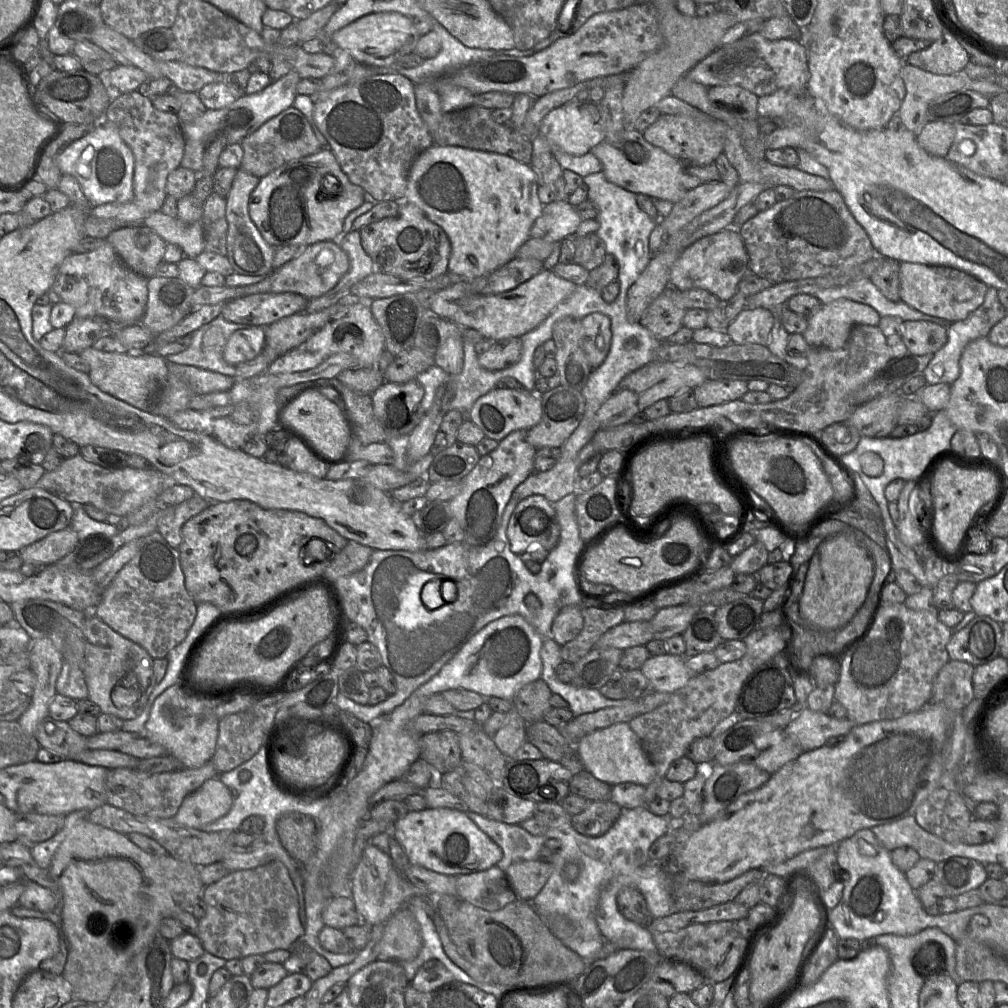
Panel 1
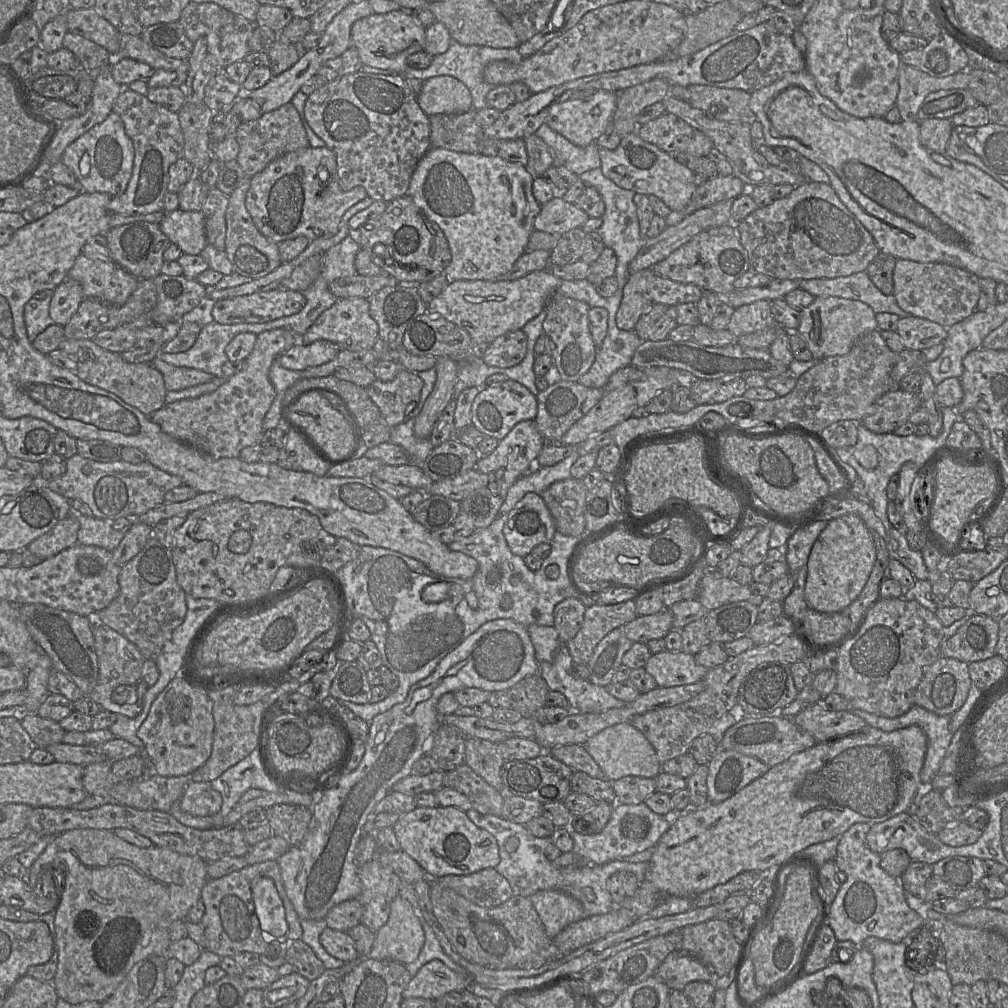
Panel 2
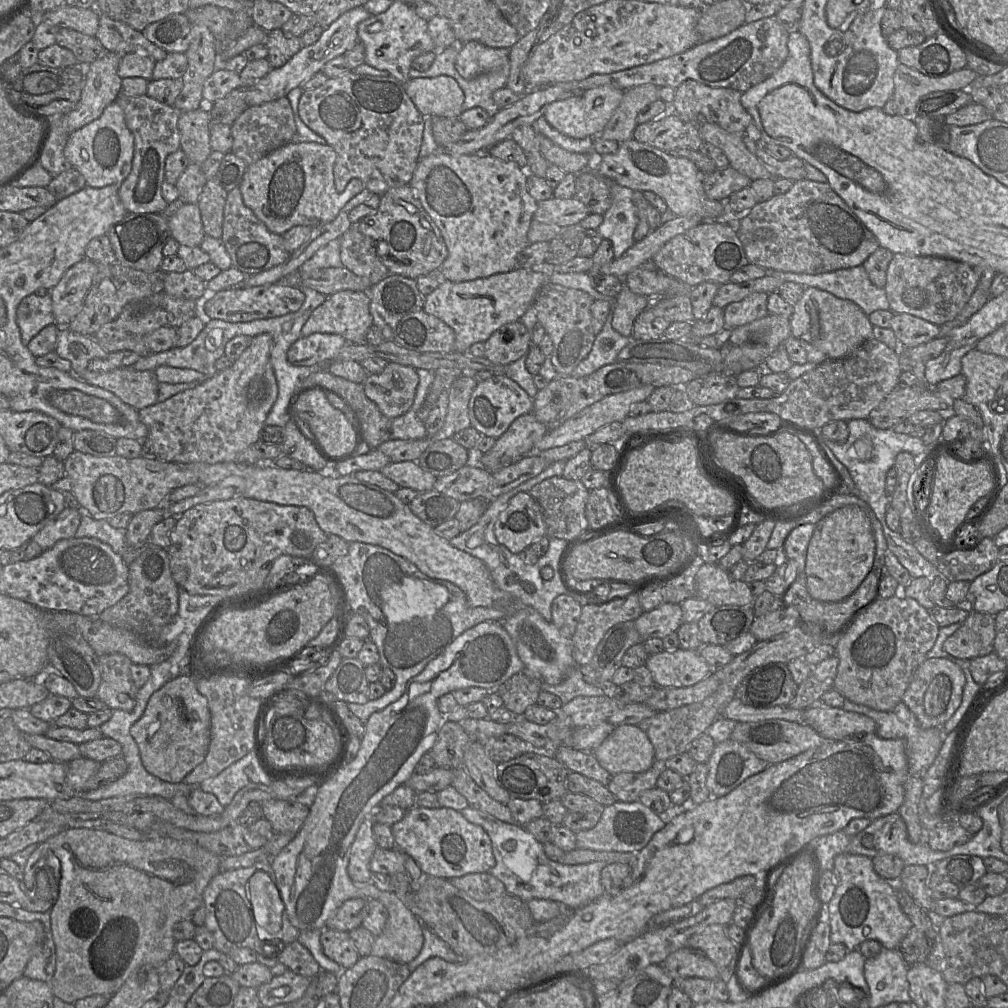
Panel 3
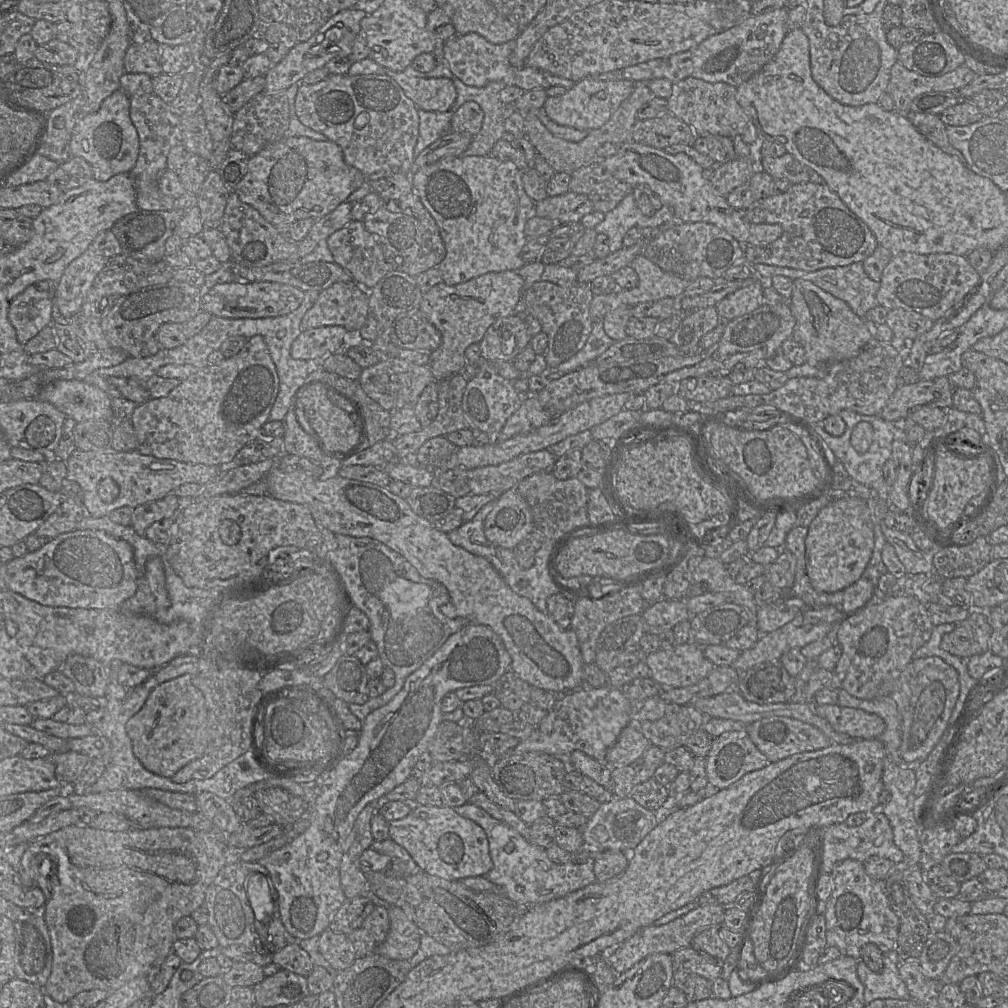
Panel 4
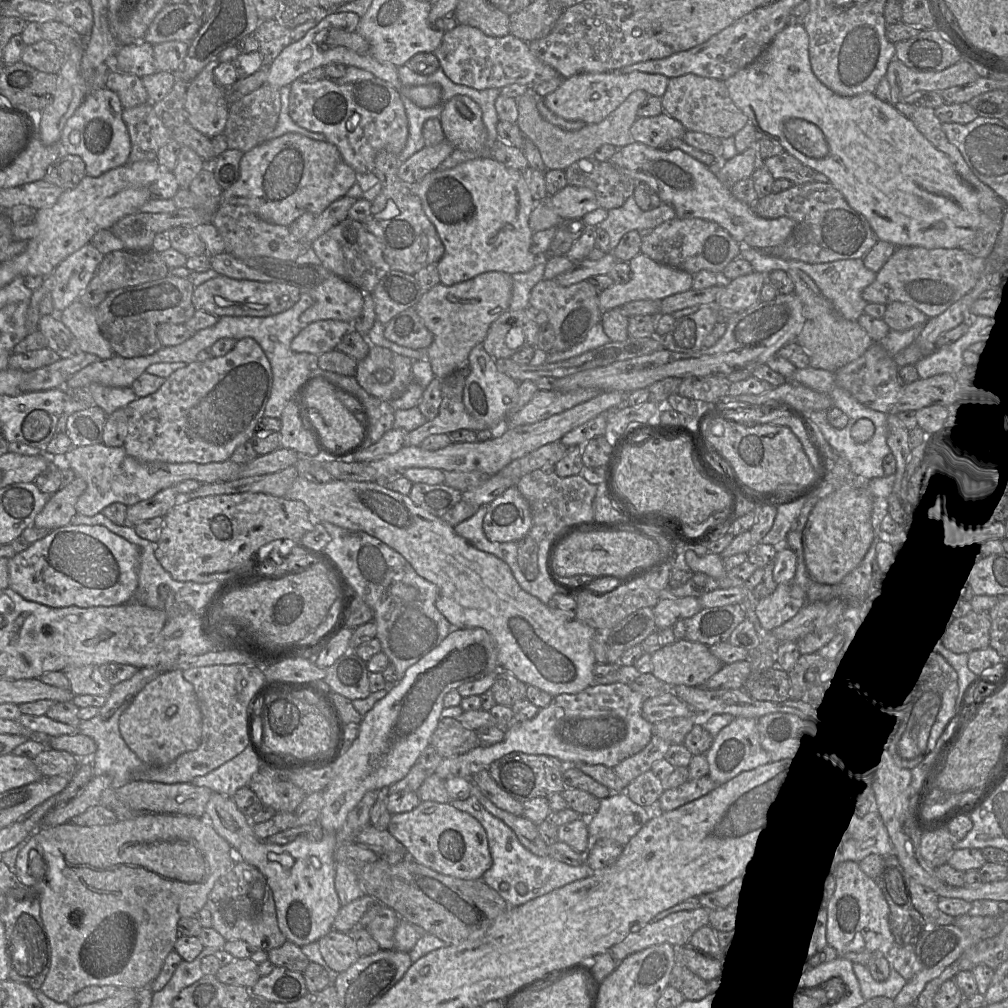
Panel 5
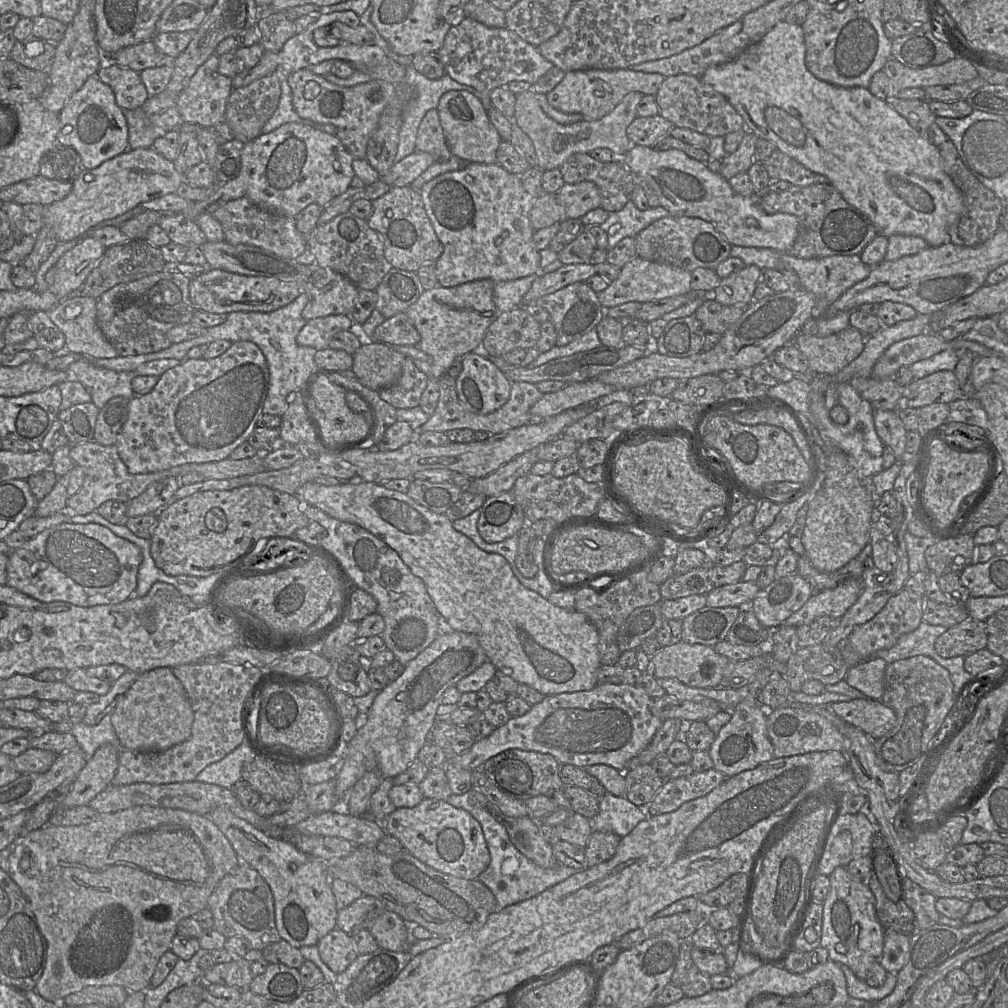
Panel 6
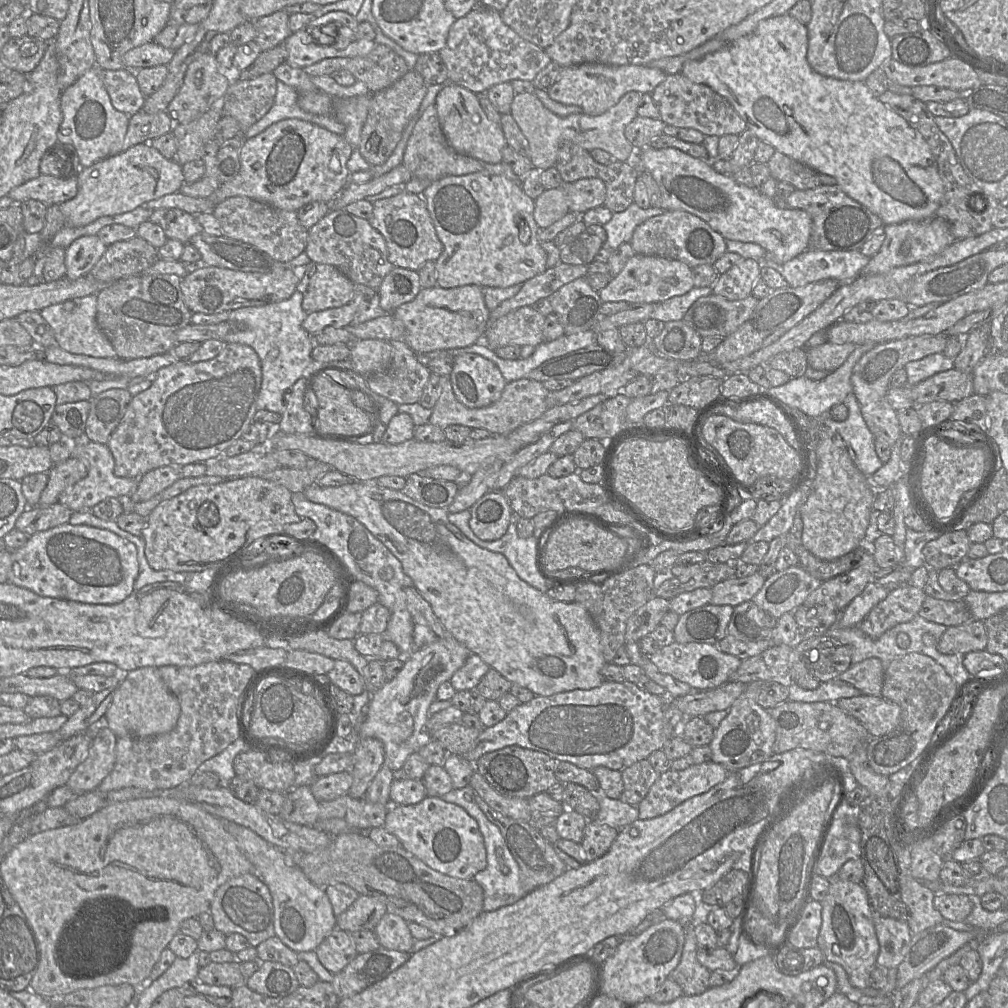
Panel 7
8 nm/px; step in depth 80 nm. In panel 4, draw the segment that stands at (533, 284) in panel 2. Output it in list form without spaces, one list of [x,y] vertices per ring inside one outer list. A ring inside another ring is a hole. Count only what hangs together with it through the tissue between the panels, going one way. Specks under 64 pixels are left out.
[[[511,270],[490,272],[467,282],[449,286],[441,282],[422,295],[418,309],[441,333],[441,345],[430,353],[429,368],[435,381],[440,382],[463,372],[466,349],[482,341],[487,329],[498,319],[519,311],[524,279]]]

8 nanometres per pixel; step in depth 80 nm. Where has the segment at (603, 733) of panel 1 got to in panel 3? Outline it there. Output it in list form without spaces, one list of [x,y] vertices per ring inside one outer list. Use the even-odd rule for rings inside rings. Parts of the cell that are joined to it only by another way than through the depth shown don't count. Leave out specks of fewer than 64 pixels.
[[[631,724],[615,726],[611,734],[593,751],[593,755],[611,776],[621,772],[645,772],[655,761],[655,750],[648,736],[638,725]]]

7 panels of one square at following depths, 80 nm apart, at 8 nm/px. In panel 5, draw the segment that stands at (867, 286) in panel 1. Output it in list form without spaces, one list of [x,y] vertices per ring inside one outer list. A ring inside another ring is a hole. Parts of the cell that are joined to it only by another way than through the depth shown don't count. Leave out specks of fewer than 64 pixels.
[[[862,258],[836,260],[816,264],[810,264],[798,260],[784,259],[784,261],[789,261],[790,267],[799,269],[807,274],[818,286],[824,297],[832,303],[833,308],[845,319],[856,321],[864,313],[864,308],[868,303],[862,298],[862,291],[875,281],[876,273],[865,267]]]

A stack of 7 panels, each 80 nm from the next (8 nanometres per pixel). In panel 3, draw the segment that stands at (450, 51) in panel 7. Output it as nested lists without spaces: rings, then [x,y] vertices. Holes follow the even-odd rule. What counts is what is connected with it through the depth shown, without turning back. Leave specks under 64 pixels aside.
[[[474,40],[459,45],[455,68],[467,80],[509,62],[509,48],[493,48]]]

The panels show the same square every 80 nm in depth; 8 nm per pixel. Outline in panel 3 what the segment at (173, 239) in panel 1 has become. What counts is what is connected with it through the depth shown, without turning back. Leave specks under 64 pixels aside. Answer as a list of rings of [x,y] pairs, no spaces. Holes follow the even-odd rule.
[[[184,204],[169,218],[168,225],[172,238],[180,245],[200,246],[206,235],[197,204]]]

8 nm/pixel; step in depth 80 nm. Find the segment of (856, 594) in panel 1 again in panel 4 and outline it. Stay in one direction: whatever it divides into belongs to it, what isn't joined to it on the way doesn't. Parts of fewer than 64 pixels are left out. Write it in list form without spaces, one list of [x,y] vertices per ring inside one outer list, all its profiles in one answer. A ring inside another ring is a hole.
[[[856,496],[842,497],[822,508],[805,539],[806,572],[818,592],[833,593],[852,585],[864,573],[874,548],[873,511]]]

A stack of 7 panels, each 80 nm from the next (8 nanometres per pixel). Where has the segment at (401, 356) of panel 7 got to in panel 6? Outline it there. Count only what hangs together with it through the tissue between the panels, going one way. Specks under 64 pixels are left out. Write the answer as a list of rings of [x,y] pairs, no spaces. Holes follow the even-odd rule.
[[[406,357],[400,379],[391,387],[380,390],[381,399],[395,409],[409,409],[419,406],[429,377],[417,369],[413,359]]]

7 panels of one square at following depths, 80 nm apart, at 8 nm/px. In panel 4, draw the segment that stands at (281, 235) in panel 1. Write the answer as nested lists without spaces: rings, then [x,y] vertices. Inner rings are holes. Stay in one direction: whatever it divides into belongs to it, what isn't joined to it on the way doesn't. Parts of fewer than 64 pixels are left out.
[[[283,137],[249,157],[247,172],[233,191],[271,225],[285,229],[298,220],[318,220],[329,214],[364,181],[360,171],[345,164],[342,151],[334,142]]]

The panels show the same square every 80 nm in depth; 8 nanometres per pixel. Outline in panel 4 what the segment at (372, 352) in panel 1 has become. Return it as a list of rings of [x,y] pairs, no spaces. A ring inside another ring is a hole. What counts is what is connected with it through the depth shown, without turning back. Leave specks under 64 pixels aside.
[[[355,282],[334,283],[319,292],[315,304],[301,321],[301,331],[341,326],[357,334],[369,315],[368,291]]]

